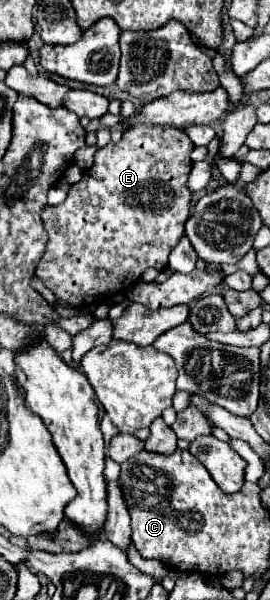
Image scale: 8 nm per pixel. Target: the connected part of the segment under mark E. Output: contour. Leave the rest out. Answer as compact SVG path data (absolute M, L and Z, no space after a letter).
M142 124L126 130L118 144L110 142L104 148L100 148L94 156L92 168L88 168L84 172L80 182L72 184L72 188L68 192L68 198L58 206L46 206L42 210L42 222L44 222L44 228L48 232L48 238L50 238L48 248L46 248L46 256L40 260L40 264L36 268L36 276L42 280L42 284L48 290L52 290L56 298L73 306L78 306L83 301L82 298L90 298L90 306L96 306L96 304L106 302L108 296L128 290L132 284L136 284L140 280L144 270L148 270L148 268L164 270L168 266L168 254L180 242L180 238L184 236L184 224L188 220L188 210L190 210L190 202L192 202L192 192L188 190L188 176L190 176L190 170L192 170L192 164L194 164L192 158L190 158L192 150L194 150L194 142L188 138L186 132L174 130L174 128L150 128L150 126L142 126Z

